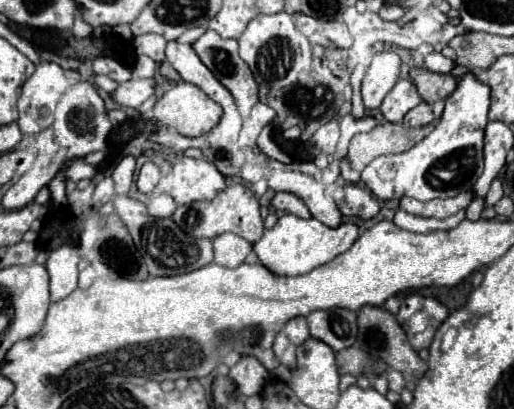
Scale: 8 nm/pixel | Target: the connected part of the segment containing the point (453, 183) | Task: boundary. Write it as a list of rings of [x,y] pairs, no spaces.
[[[473,73],[459,79],[457,89],[447,97],[445,111],[431,135],[427,135],[413,149],[397,155],[383,155],[373,159],[361,173],[361,181],[379,199],[413,197],[417,201],[431,201],[437,197],[455,197],[461,191],[473,189],[483,173],[483,135],[489,113],[489,87],[479,83]]]

